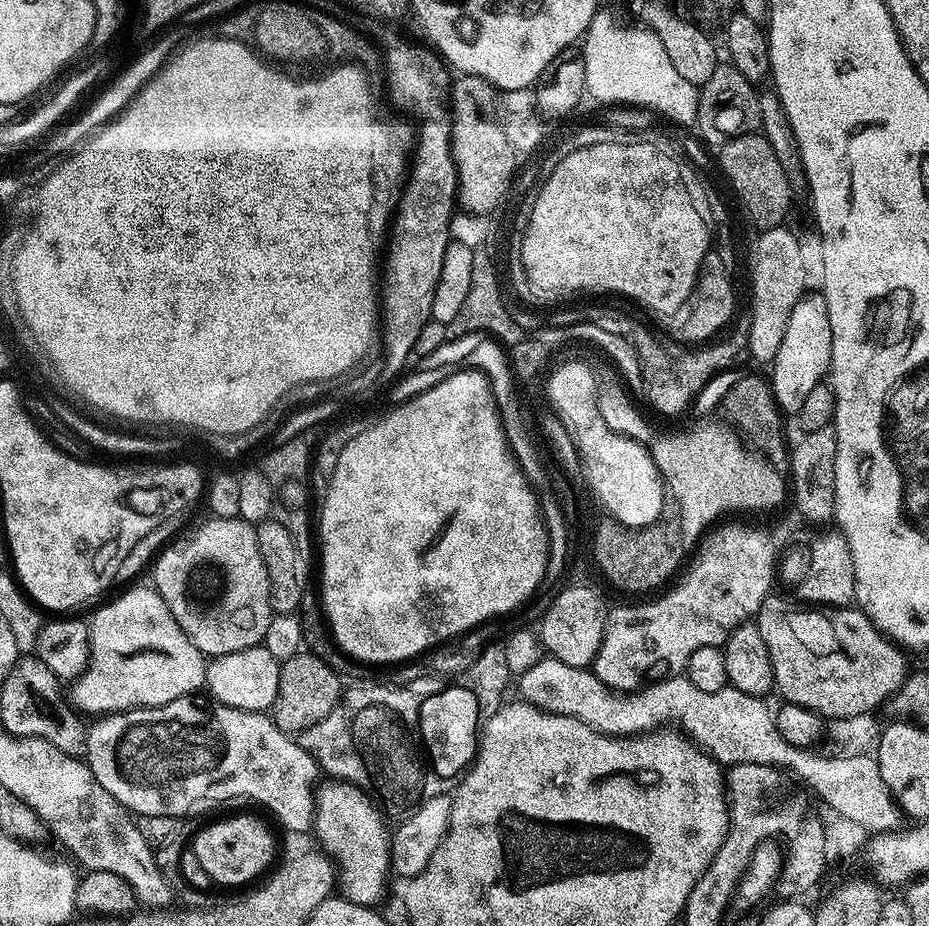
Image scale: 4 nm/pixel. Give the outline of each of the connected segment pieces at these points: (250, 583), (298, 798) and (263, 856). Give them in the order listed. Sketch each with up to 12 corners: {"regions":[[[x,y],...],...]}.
{"regions":[[[208,518],[161,551],[156,591],[205,658],[263,645],[255,527]],[[184,696],[109,712],[88,769],[140,818],[245,796],[314,824],[313,756]],[[252,816],[191,837],[217,885],[251,885],[273,867],[276,840]]]}

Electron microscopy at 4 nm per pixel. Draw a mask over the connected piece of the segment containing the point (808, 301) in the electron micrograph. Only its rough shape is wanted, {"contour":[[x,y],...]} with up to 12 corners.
{"contour":[[823,291],[790,310],[770,365],[781,413],[797,414],[832,366]]}

